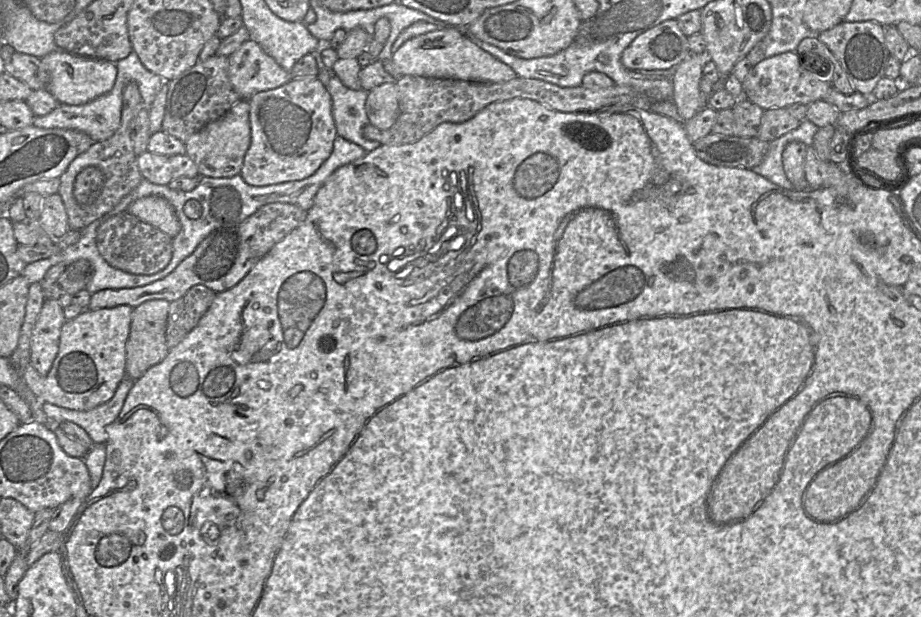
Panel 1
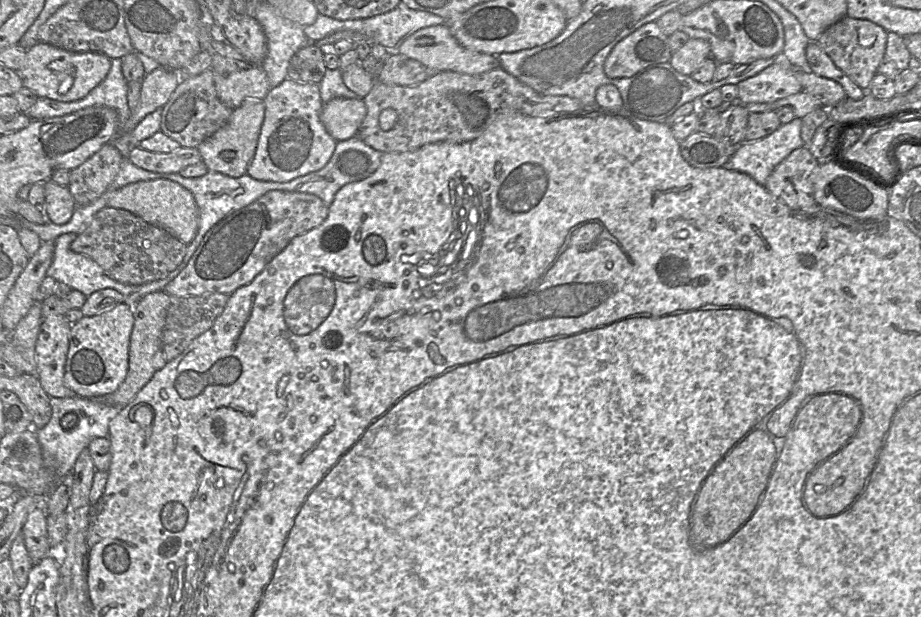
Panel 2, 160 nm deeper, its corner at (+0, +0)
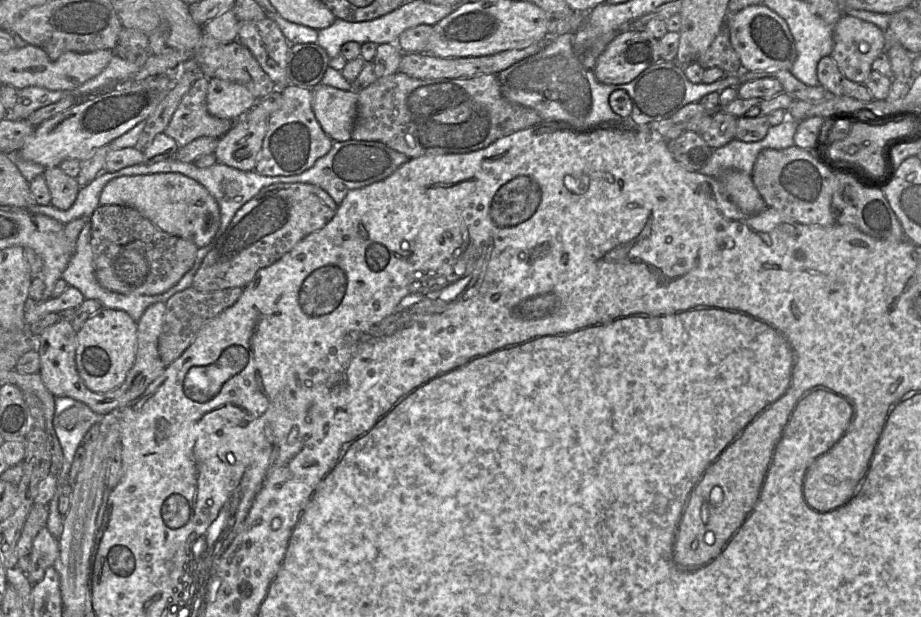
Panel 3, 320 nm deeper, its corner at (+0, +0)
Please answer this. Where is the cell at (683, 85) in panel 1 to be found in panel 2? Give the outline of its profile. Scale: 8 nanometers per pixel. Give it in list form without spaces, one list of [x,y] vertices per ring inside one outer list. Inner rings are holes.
[[[690,38],[673,52],[669,63],[677,72],[690,76],[710,56],[711,49],[706,40]]]

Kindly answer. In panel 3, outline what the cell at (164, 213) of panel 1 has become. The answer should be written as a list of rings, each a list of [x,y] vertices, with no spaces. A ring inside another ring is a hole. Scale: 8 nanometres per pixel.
[[[180,173],[123,176],[108,182],[101,194],[100,205],[121,205],[136,209],[162,231],[192,241],[198,248],[207,246],[220,227],[220,208],[215,198],[197,181]]]

